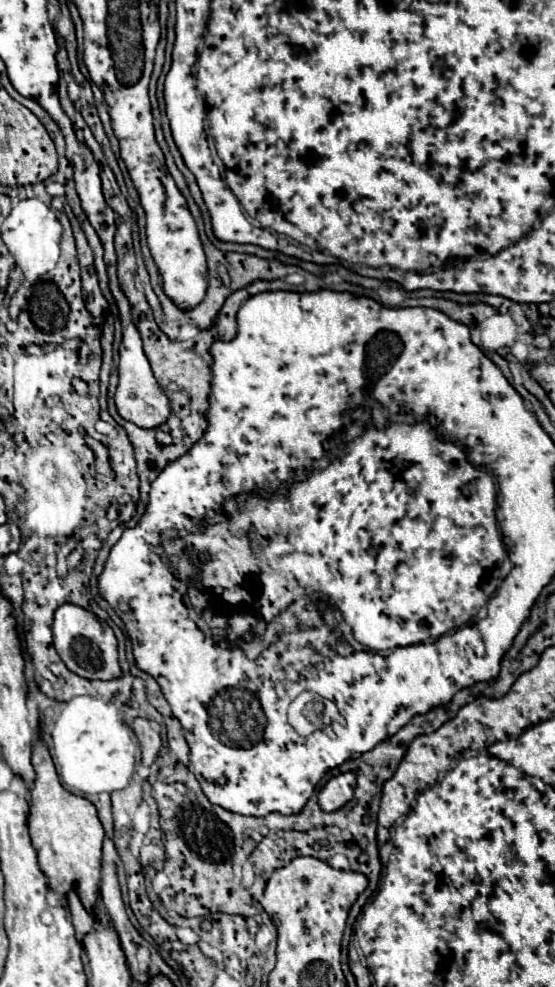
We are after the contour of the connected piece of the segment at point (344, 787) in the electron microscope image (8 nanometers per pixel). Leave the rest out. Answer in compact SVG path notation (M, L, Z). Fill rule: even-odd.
M352 771L340 773L338 777L332 777L324 789L318 793L318 803L322 811L336 811L340 809L346 801L352 799L356 787L356 775Z

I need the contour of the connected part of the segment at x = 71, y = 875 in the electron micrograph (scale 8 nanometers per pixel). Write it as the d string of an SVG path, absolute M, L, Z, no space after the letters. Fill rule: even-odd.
M42 735L34 741L32 765L36 771L36 779L30 785L28 827L32 845L38 851L38 863L44 875L50 877L54 889L66 895L72 887L76 887L80 901L86 905L86 909L92 911L100 885L100 859L104 839L104 829L98 819L98 811L88 799L78 797L60 785Z

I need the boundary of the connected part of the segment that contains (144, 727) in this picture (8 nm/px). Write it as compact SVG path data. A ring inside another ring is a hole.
M134 719L132 729L134 729L134 733L140 741L140 747L142 747L142 765L150 767L154 763L154 759L158 757L160 747L162 747L160 733L158 733L156 725L150 723L148 719Z

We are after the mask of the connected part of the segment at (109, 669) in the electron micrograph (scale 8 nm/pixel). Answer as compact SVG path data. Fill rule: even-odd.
M66 603L58 607L54 615L52 633L54 633L54 647L72 673L84 679L102 679L102 681L122 677L122 669L118 663L118 641L106 621L100 621L96 615L92 615L82 607Z

